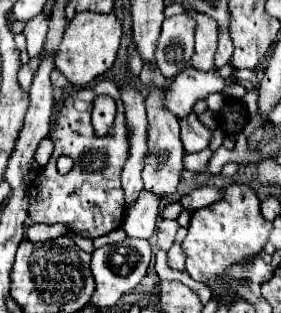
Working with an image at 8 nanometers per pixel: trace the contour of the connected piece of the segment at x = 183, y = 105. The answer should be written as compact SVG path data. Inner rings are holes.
M189 66L181 74L177 74L171 86L165 90L165 104L173 114L183 118L193 110L199 98L207 98L213 92L223 92L223 88L229 84L237 84L237 78L221 78L215 70L201 72Z

